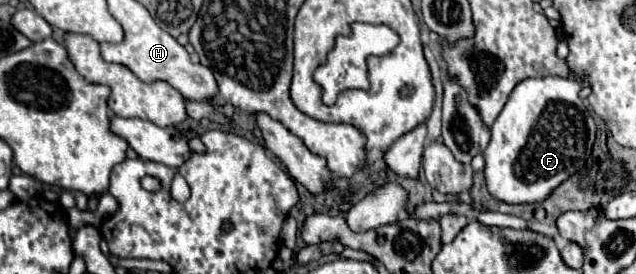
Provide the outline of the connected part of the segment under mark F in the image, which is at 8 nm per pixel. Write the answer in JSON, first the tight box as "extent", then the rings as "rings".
{"extent":[483,78,597,204],"rings":[[[527,78],[515,86],[509,102],[501,110],[499,118],[491,126],[491,142],[483,152],[485,158],[485,182],[489,194],[505,204],[539,204],[547,200],[553,190],[569,176],[579,172],[591,154],[597,126],[587,112],[587,106],[579,98],[581,82],[575,78]]]}

